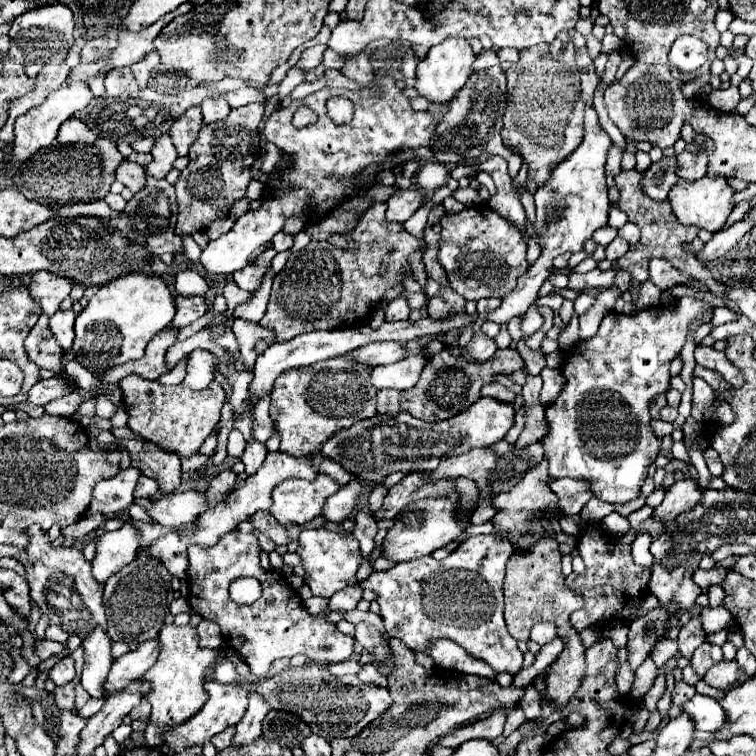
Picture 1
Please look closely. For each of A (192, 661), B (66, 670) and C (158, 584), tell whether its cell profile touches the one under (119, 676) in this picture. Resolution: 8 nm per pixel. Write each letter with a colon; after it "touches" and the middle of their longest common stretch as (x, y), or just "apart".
A: touches (155, 660)
B: apart
C: touches (148, 639)

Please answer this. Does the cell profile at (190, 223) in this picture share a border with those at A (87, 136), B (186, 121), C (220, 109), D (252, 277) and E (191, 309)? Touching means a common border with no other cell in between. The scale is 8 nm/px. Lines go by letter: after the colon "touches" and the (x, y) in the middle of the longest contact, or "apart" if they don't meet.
A: apart
B: touches (194, 139)
C: touches (220, 119)
D: apart
E: apart

